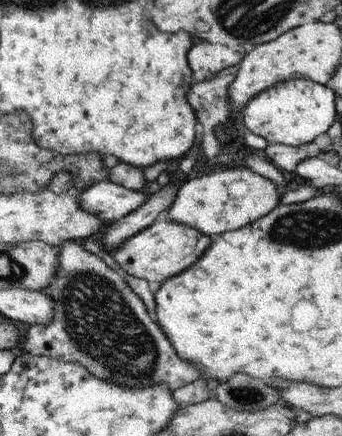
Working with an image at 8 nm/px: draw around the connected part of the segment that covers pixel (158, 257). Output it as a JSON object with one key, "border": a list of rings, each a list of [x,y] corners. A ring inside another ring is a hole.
{"border":[[[160,217],[151,226],[128,238],[114,253],[109,254],[119,263],[121,273],[145,278],[153,287],[157,287],[172,276],[183,273],[203,257],[203,253],[212,243],[212,238],[200,233],[196,228]]]}

